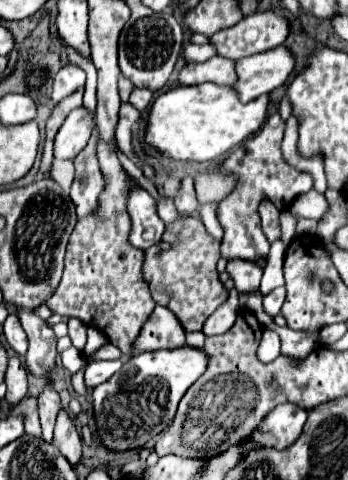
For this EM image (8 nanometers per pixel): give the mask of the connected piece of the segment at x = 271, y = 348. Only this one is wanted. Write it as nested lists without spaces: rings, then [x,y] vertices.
[[[265,330],[263,338],[259,342],[259,348],[257,348],[257,358],[261,362],[271,362],[271,360],[275,360],[279,356],[279,352],[281,352],[279,336],[273,330]]]

